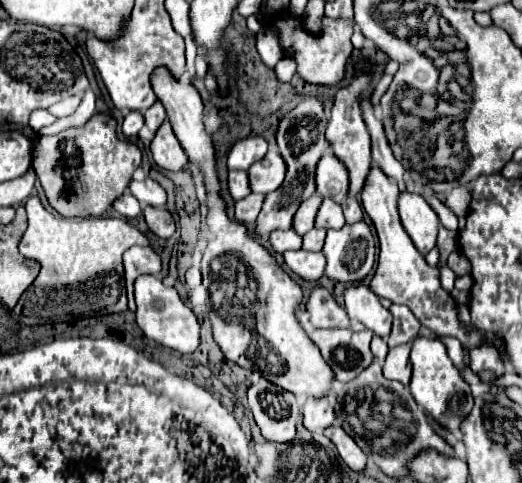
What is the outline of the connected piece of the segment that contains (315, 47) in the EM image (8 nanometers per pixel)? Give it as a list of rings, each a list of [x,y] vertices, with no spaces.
[[[280,12],[280,16],[270,16],[272,24],[280,30],[280,40],[286,50],[286,56],[292,56],[298,62],[298,74],[312,82],[312,84],[324,84],[324,86],[336,86],[344,78],[346,62],[352,54],[352,20],[332,20],[324,18],[324,30],[322,34],[310,34],[300,18],[290,16],[288,12]]]

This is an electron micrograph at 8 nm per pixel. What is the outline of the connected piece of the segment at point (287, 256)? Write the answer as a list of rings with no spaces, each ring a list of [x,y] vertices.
[[[308,250],[284,252],[284,262],[294,274],[312,282],[316,282],[324,274],[326,266],[326,258],[322,252],[308,252]]]

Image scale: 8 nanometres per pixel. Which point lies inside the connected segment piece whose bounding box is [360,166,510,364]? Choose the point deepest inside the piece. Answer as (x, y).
(403, 276)

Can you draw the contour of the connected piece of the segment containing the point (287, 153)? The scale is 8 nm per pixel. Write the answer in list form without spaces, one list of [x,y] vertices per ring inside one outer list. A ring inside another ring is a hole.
[[[316,96],[302,100],[296,108],[292,108],[288,114],[282,116],[276,132],[276,142],[288,166],[288,172],[286,172],[284,184],[278,190],[266,194],[264,208],[256,220],[256,236],[268,236],[276,228],[290,228],[300,202],[308,200],[308,196],[316,192],[316,164],[320,156],[330,148],[330,142],[324,136],[326,124],[328,124],[328,118],[324,112],[324,102],[322,98],[316,98]]]

